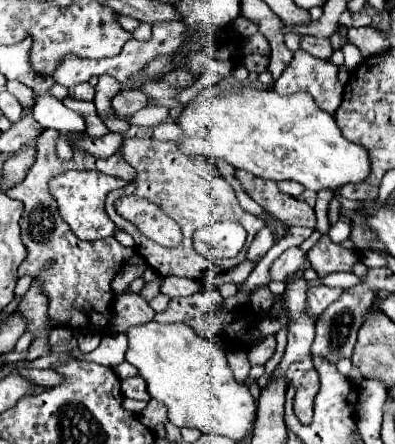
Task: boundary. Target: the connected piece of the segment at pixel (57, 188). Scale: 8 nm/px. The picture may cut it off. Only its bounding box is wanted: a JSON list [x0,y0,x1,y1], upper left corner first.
[51,171,127,241]

